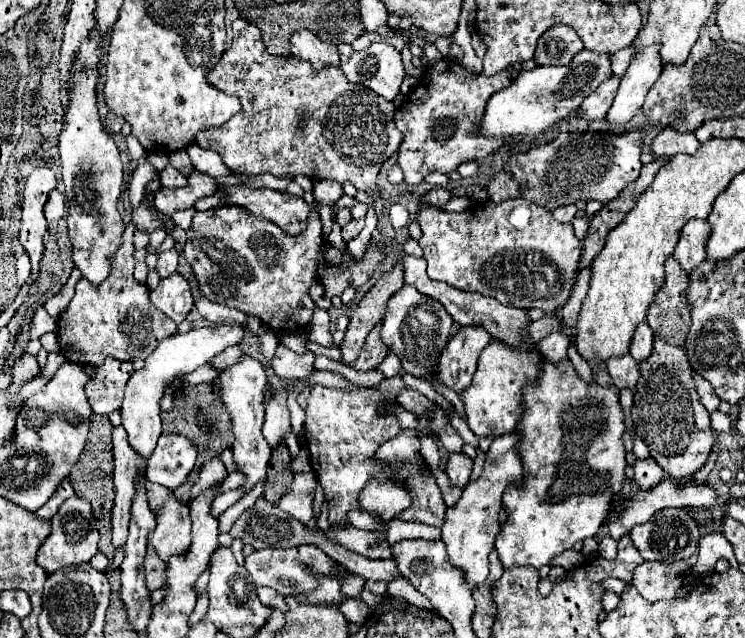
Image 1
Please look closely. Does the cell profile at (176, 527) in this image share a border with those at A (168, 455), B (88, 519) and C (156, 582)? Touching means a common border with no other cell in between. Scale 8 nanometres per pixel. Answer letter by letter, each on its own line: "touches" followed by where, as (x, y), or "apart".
A: touches (160, 485)
B: apart
C: touches (157, 555)

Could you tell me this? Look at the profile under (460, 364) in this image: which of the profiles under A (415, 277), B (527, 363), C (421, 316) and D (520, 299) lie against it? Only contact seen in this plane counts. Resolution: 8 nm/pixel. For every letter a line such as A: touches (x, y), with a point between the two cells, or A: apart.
A: touches (480, 326)
B: touches (476, 365)
C: touches (440, 355)
D: apart

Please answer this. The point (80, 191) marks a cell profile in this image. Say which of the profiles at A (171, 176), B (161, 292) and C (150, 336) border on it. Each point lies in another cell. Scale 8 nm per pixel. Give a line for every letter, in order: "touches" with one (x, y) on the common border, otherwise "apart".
A: apart
B: apart
C: touches (112, 260)

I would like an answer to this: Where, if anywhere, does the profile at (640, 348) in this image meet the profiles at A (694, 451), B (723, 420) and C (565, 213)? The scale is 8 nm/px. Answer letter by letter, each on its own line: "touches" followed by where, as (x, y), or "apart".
A: touches (650, 352)
B: apart
C: apart

